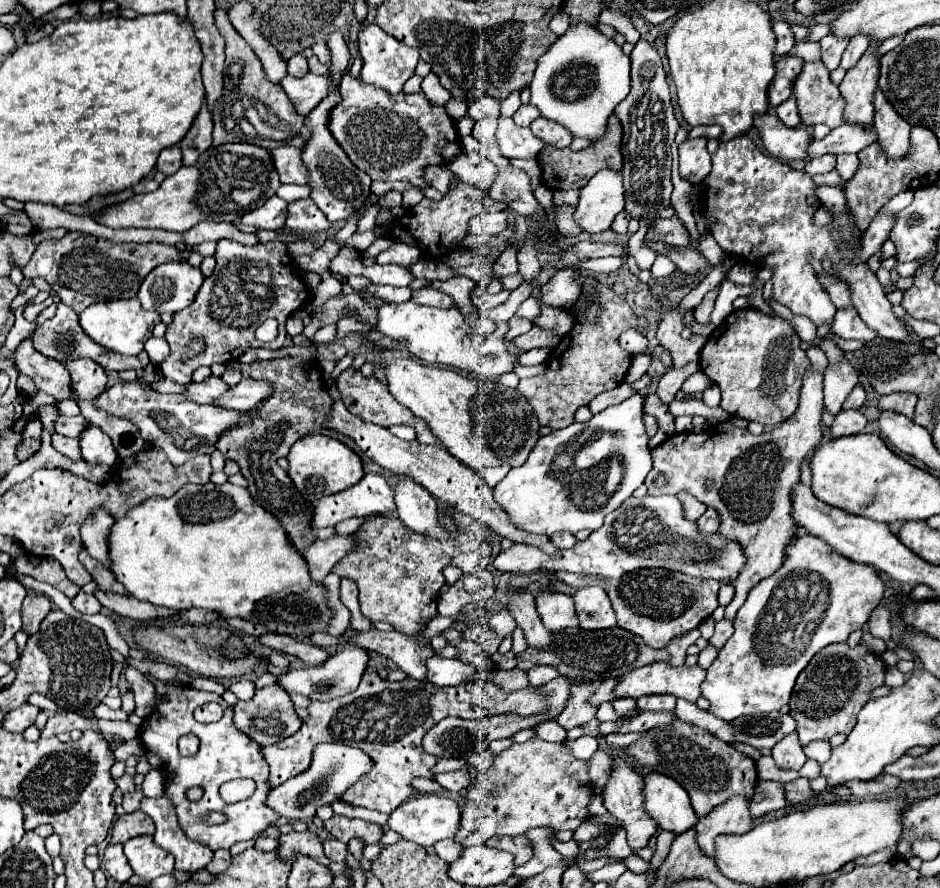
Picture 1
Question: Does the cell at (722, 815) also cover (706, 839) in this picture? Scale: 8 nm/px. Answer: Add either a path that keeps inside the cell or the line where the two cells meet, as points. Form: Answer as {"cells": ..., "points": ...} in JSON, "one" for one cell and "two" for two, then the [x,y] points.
{"cells":"one","points":[[715,827]]}

